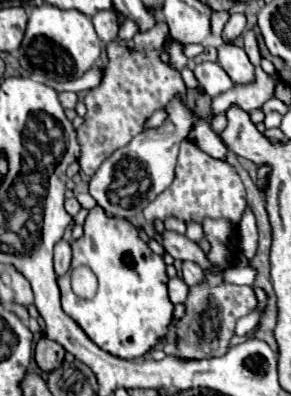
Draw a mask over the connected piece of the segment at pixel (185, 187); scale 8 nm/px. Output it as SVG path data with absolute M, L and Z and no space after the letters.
M184 139L178 155L176 179L144 209L144 217L150 223L154 219L166 219L166 217L176 217L186 223L188 221L202 223L206 217L210 219L222 217L238 225L244 209L246 209L246 191L236 169L228 161L206 155L194 141Z

